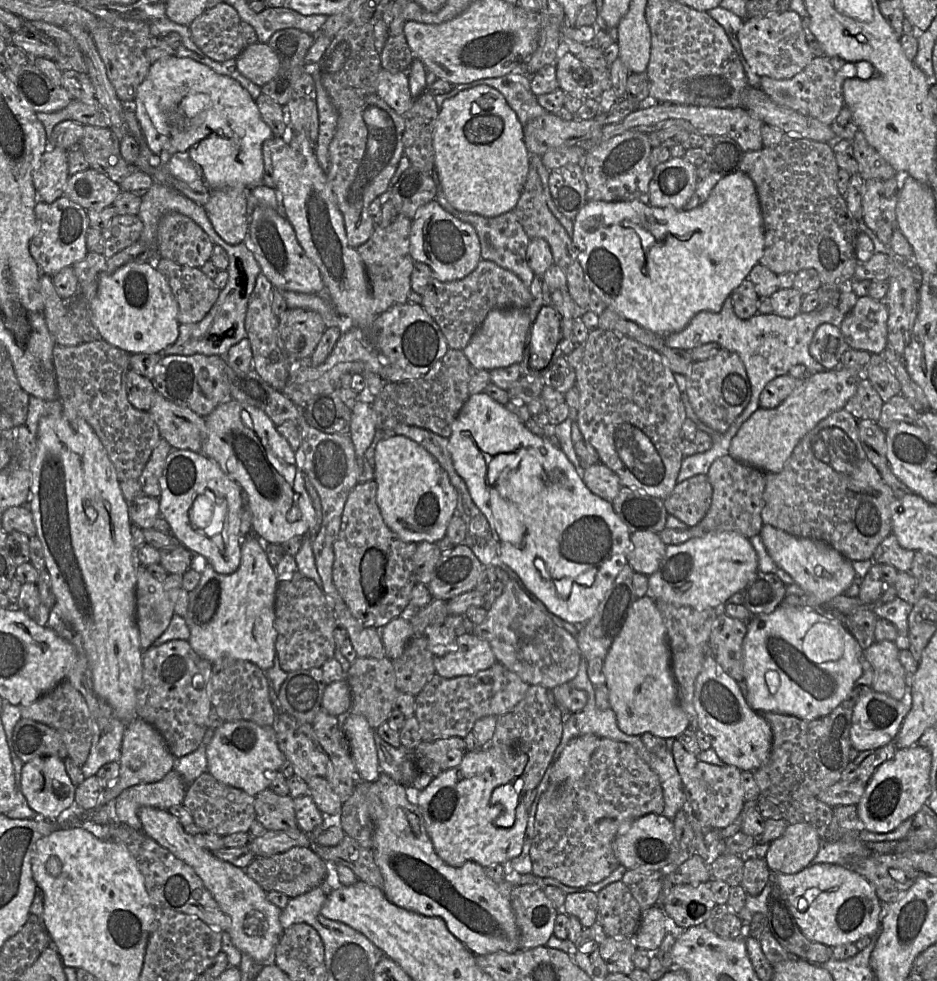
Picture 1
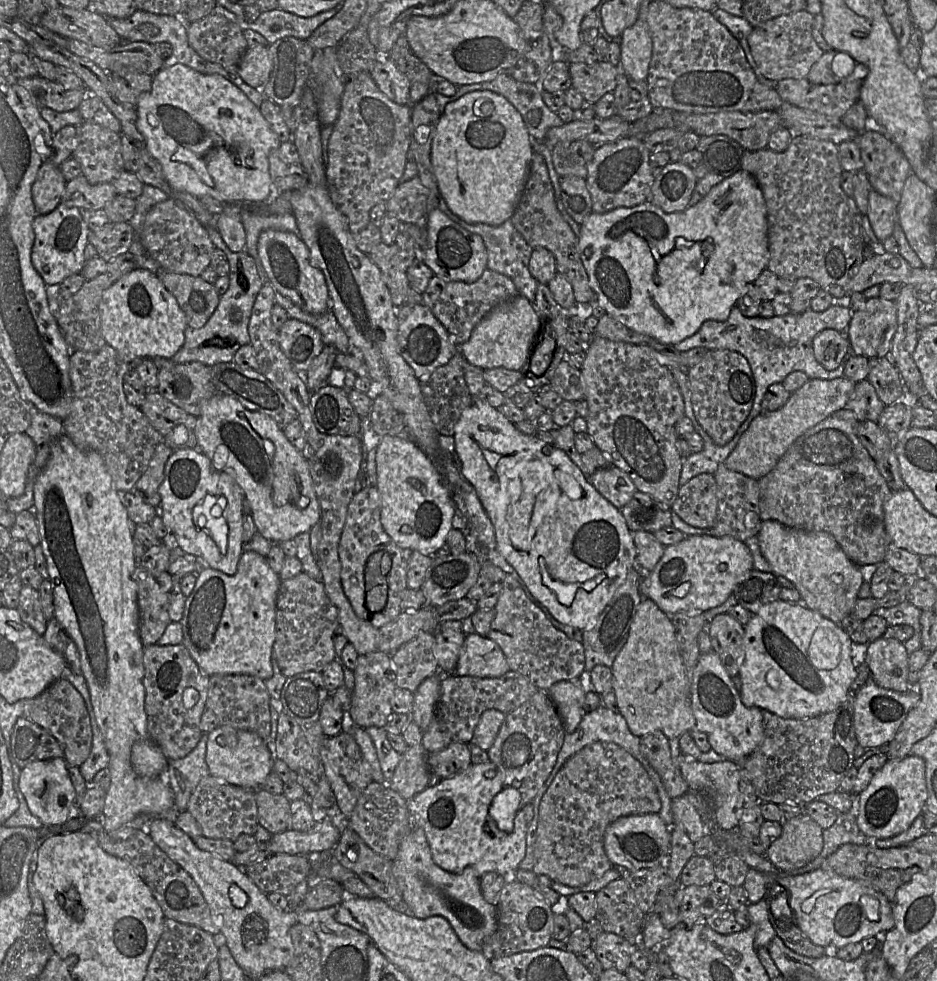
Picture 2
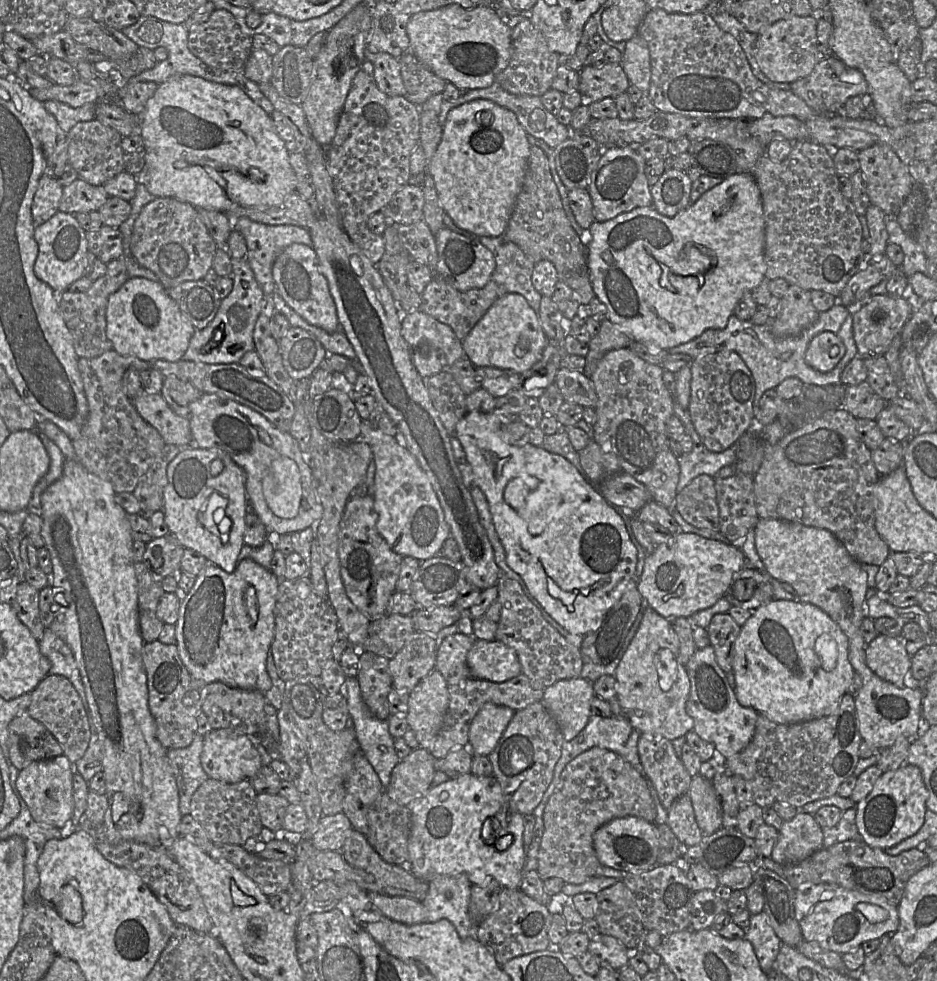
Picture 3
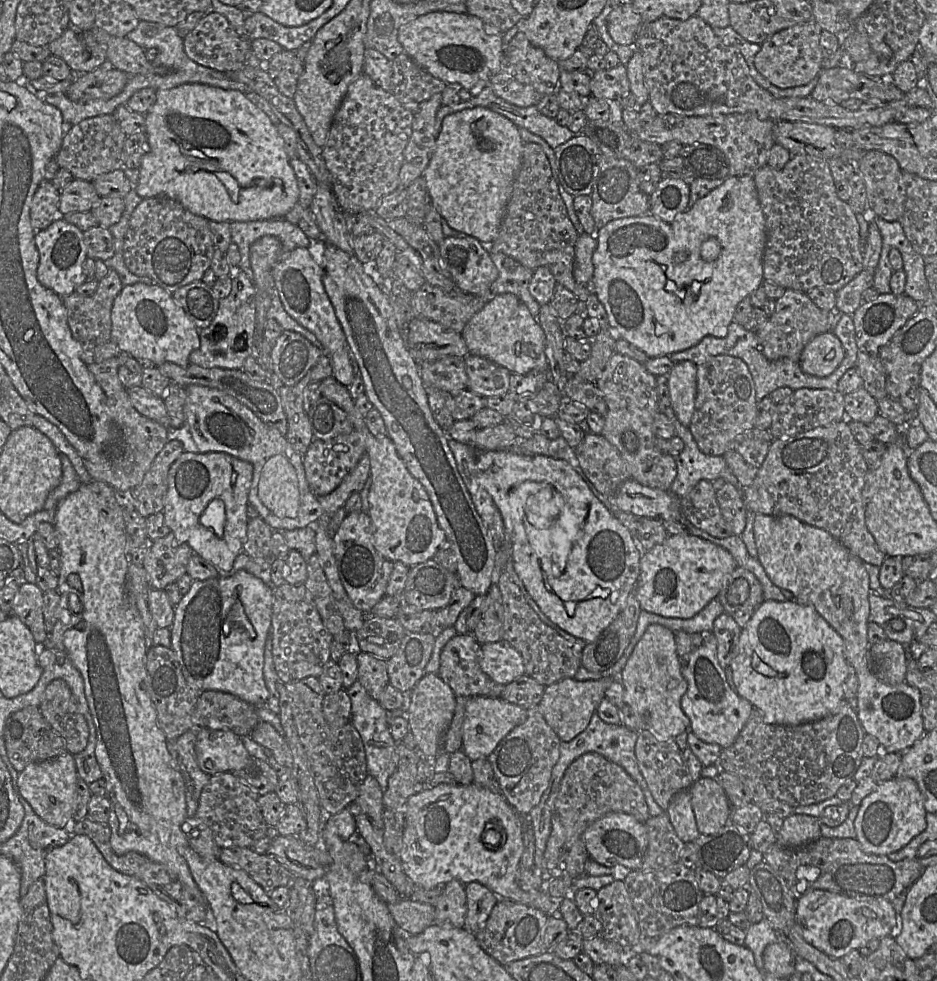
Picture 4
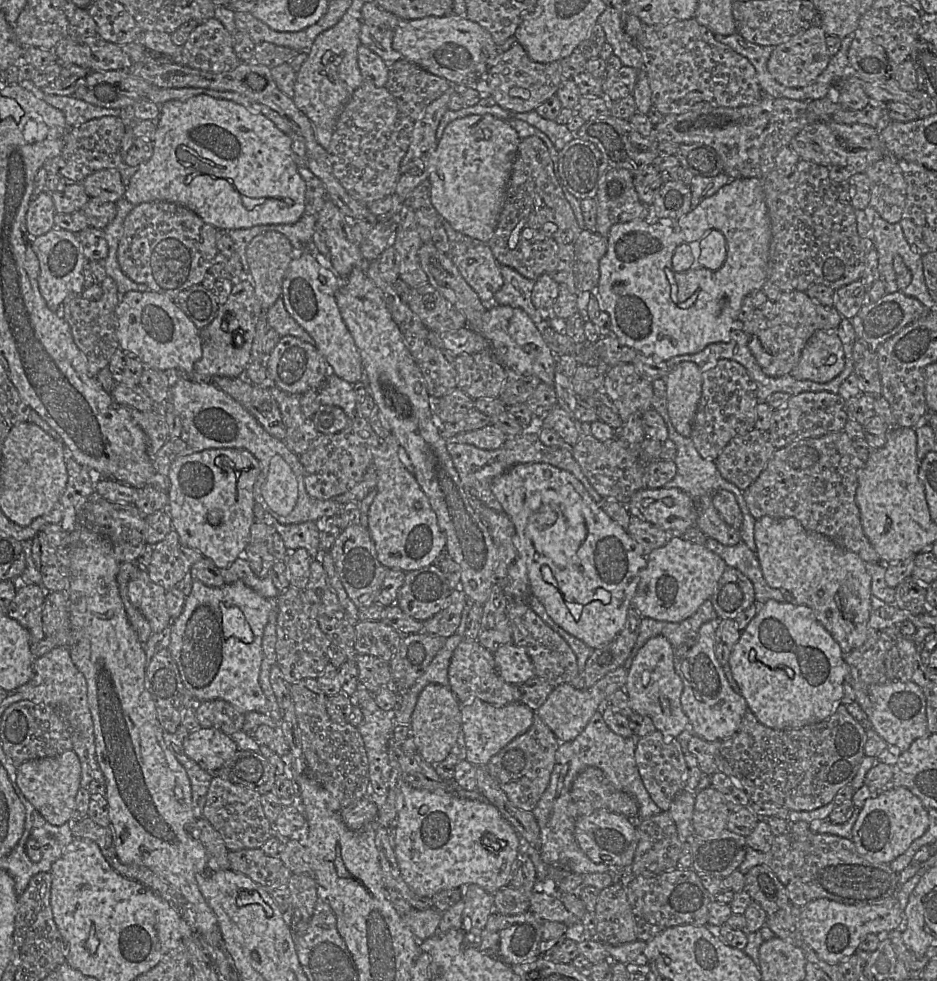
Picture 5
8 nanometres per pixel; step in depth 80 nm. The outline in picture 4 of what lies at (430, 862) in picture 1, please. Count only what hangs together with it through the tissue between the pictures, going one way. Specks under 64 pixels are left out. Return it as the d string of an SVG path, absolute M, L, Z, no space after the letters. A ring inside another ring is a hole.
M451 880L443 886L435 905L435 924L450 922L454 927L464 928L467 913L465 885L459 880Z

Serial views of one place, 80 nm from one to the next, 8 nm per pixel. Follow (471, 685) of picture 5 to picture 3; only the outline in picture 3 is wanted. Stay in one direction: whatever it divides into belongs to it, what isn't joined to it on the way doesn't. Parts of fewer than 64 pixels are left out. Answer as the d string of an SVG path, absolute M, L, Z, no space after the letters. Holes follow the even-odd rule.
M458 632L444 638L438 647L435 669L448 685L458 685L460 681L470 678L466 657L473 640L473 636Z

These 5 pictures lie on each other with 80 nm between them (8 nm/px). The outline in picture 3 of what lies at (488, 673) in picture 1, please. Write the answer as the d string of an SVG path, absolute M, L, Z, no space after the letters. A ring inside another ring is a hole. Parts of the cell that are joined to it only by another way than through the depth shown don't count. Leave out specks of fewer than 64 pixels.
M520 674L508 681L496 683L483 679L468 678L458 685L448 685L449 704L430 754L435 759L445 758L455 748L468 746L471 721L485 703L506 706L518 711L528 705L541 701L544 690L534 684L526 675Z

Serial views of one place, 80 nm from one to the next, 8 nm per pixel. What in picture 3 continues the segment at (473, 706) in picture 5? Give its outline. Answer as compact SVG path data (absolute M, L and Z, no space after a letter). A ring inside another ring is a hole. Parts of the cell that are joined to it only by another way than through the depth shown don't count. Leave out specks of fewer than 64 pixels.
M485 703L471 721L468 746L473 755L488 756L498 744L515 711Z

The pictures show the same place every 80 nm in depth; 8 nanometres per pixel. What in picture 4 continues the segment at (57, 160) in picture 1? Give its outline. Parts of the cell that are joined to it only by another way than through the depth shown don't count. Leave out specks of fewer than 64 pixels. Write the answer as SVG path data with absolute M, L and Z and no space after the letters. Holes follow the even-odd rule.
M42 180L34 193L30 206L30 223L36 232L46 229L57 217L60 192L50 181Z

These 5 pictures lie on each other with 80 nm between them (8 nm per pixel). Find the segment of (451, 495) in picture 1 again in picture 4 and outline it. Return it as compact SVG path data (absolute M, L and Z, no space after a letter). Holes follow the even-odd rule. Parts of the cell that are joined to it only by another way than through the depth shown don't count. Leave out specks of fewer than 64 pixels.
M330 376L321 382L320 391L323 397L331 400L347 413L354 430L365 436L366 454L370 459L370 475L372 478L372 486L369 494L369 516L372 523L374 547L377 552L386 560L402 562L409 567L433 560L440 547L448 542L424 486L409 472L405 463L398 455L392 439L388 436L374 436L369 431L365 423L365 416L357 409L355 399L352 397L349 387L338 382L334 376Z

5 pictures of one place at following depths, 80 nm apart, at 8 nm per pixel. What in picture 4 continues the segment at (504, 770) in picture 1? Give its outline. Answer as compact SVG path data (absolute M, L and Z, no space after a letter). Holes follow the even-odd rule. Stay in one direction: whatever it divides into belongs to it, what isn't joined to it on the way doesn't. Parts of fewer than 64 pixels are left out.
M474 782L468 785L439 784L411 796L403 811L405 827L400 860L405 874L415 885L429 890L444 886L451 880L459 880L464 885L478 882L494 892L499 899L525 904L542 911L547 916L562 918L559 907L564 898L552 897L541 890L523 890L520 885L518 870L524 851L523 816L508 804L502 793L493 792ZM488 830L498 832L498 836L501 837L500 845L485 846L483 834Z

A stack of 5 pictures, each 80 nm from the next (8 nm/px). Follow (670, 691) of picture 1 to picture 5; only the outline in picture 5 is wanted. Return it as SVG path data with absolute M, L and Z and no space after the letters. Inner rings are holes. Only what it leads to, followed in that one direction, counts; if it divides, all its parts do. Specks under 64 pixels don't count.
M661 635L650 636L626 667L624 691L631 708L648 717L654 731L676 736L688 725L688 719L679 704L682 689L683 681L676 666L675 647Z

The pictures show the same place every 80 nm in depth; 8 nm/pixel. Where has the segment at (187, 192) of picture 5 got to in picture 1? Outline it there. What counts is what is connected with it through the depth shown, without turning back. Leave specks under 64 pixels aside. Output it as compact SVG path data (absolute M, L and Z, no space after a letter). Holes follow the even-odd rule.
M167 55L151 64L146 78L139 85L135 97L135 115L146 137L149 149L155 154L161 165L167 166L169 172L175 178L189 184L201 183L211 191L231 186L253 188L258 185L263 185L264 164L262 145L264 141L272 138L274 134L271 128L262 119L255 100L251 97L250 93L231 77L218 74L213 69L191 58Z

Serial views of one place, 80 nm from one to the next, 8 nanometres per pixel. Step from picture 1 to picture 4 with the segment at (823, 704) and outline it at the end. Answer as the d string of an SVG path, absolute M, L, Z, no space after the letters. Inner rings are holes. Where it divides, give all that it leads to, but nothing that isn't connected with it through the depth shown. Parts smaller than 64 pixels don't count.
M763 601L742 628L730 663L736 693L761 712L768 724L798 726L837 712L844 697L844 683L851 666L845 658L841 636L810 605L791 601Z

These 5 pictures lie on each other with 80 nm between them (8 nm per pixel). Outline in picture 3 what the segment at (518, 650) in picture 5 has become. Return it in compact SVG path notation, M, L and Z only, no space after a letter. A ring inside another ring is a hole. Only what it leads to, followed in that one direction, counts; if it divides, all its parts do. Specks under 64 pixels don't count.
M474 639L466 662L475 679L501 683L522 673L515 650L497 640Z

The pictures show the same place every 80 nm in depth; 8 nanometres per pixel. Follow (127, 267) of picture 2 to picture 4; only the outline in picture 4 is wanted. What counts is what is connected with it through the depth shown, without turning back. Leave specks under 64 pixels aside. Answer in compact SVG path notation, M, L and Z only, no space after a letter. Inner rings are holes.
M110 269L108 275L98 282L97 289L92 296L85 297L74 292L62 297L68 326L72 337L81 347L81 359L87 366L116 357L120 353L111 335L111 311L114 300L122 288L123 285L117 272Z

